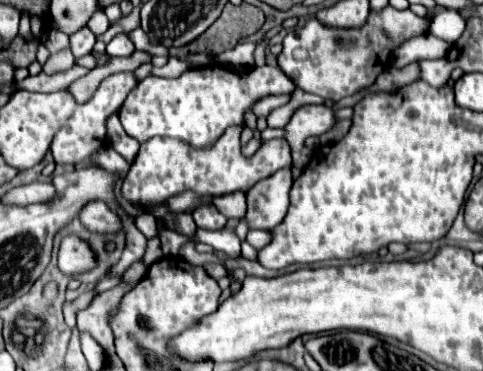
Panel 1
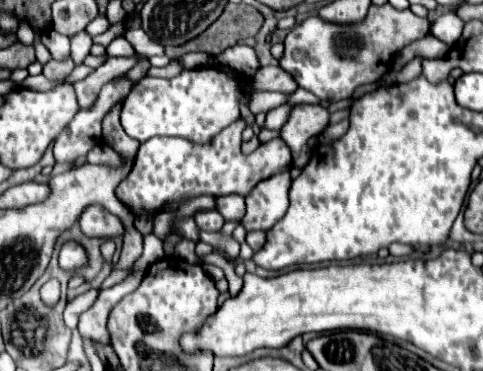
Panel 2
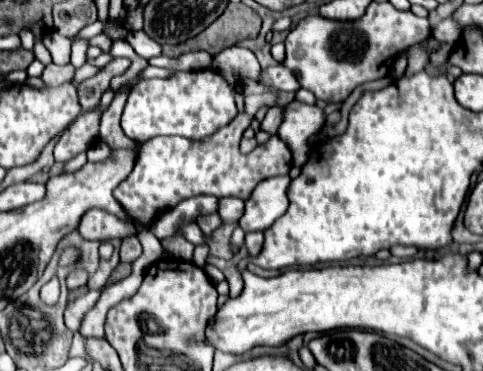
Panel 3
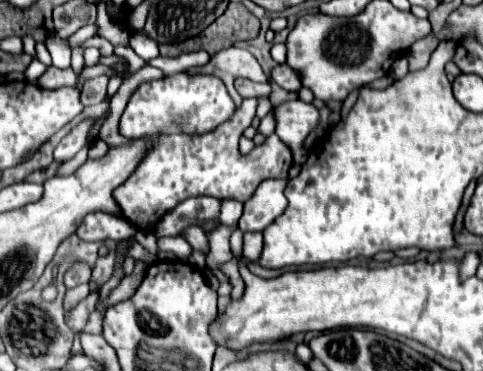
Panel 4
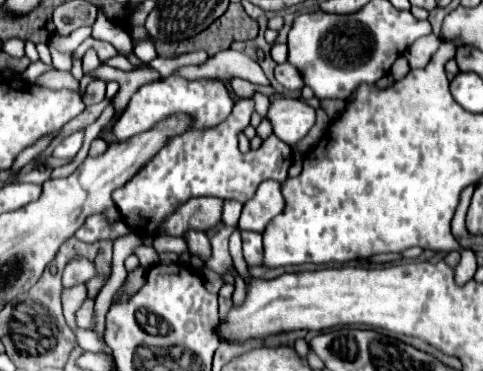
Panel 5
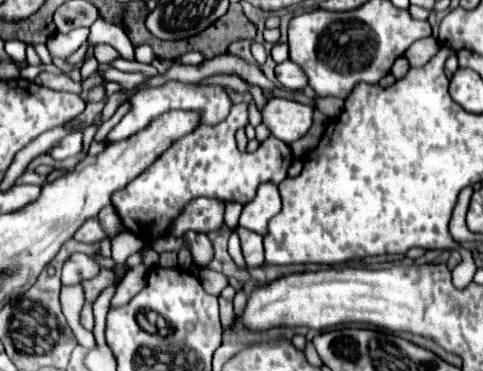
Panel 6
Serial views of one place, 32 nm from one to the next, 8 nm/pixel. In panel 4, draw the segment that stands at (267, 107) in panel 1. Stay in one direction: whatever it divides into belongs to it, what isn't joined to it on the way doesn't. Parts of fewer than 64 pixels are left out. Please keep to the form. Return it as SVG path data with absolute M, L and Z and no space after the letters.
M257 97L245 98L242 108L236 108L236 116L232 116L228 124L216 128L216 132L210 132L208 136L200 136L200 140L196 140L196 136L160 136L144 154L132 176L114 192L114 200L124 208L124 218L138 230L152 232L160 216L190 196L214 196L220 200L236 198L246 202L262 180L286 178L292 166L292 154L278 136L270 136L246 156L238 150L242 128L251 125L256 108Z

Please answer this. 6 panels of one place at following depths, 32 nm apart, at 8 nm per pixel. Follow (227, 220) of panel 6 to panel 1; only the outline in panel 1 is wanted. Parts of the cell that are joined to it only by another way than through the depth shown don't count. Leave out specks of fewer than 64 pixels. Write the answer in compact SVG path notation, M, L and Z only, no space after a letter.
M234 192L228 196L218 196L212 200L216 208L220 208L228 218L240 220L246 214L246 192Z

